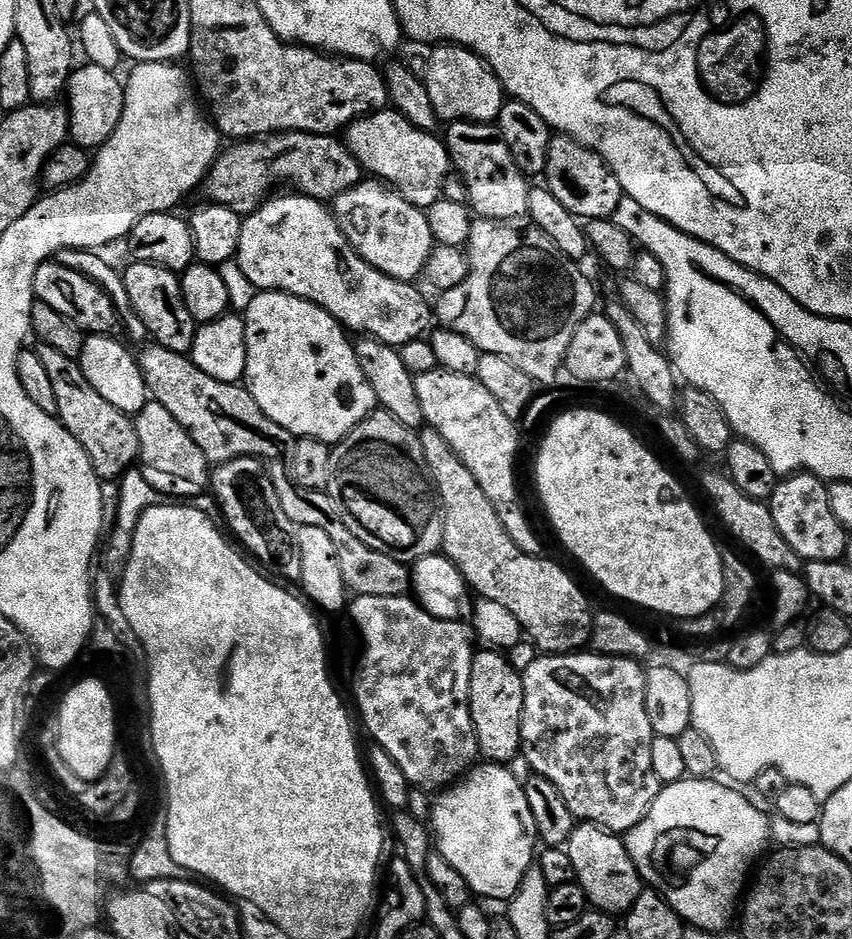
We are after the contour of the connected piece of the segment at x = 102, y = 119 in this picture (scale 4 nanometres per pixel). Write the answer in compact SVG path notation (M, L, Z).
M84 62L68 77L66 107L68 110L68 130L71 143L85 150L99 149L114 134L124 113L124 90L122 80L110 68L94 66Z

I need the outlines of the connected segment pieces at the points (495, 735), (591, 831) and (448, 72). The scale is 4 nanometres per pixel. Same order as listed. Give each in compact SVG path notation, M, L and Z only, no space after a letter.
M480 650L472 657L472 669L470 670L470 710L472 711L472 721L474 722L474 730L476 731L476 741L480 747L480 756L485 761L507 765L512 759L521 755L520 739L522 738L522 710L524 709L524 678L521 672L514 670L511 659L503 651L500 650Z
M577 823L566 845L570 862L574 862L575 883L582 886L589 905L601 912L627 914L638 902L642 891L640 872L634 866L623 839L597 824Z
M445 42L435 45L429 52L432 53L428 56L428 69L422 72L422 79L440 121L472 120L476 124L499 121L506 93L503 82L486 61L460 44Z

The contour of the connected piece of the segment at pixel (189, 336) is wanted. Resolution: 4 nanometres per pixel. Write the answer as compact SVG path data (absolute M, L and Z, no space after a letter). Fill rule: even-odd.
M132 262L123 269L122 275L132 303L132 311L145 323L147 333L157 344L166 346L166 350L191 353L198 327L190 306L186 304L184 290L180 285L180 276L157 264Z

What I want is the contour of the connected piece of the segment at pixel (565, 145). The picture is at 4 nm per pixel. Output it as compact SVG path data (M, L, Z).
M567 134L553 135L550 142L546 187L552 191L554 198L558 198L558 202L562 202L562 206L566 206L566 210L570 210L570 214L581 221L609 219L618 210L618 202L625 198L622 186L608 163L593 148L579 144Z

